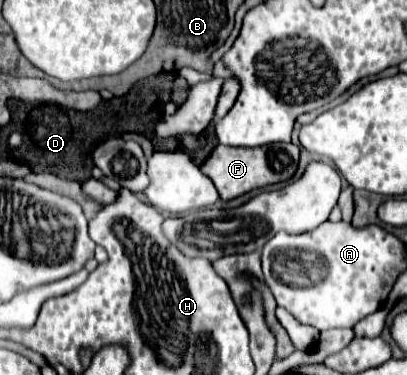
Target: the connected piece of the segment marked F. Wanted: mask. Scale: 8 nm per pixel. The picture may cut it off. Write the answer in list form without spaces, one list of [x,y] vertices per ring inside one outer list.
[[[276,142],[276,144],[264,144],[256,148],[234,148],[234,146],[224,146],[218,144],[210,156],[202,162],[202,172],[212,178],[218,194],[222,200],[232,200],[236,196],[242,196],[244,192],[250,192],[252,188],[262,188],[268,184],[284,182],[294,176],[296,166],[298,166],[298,146],[292,142]]]

